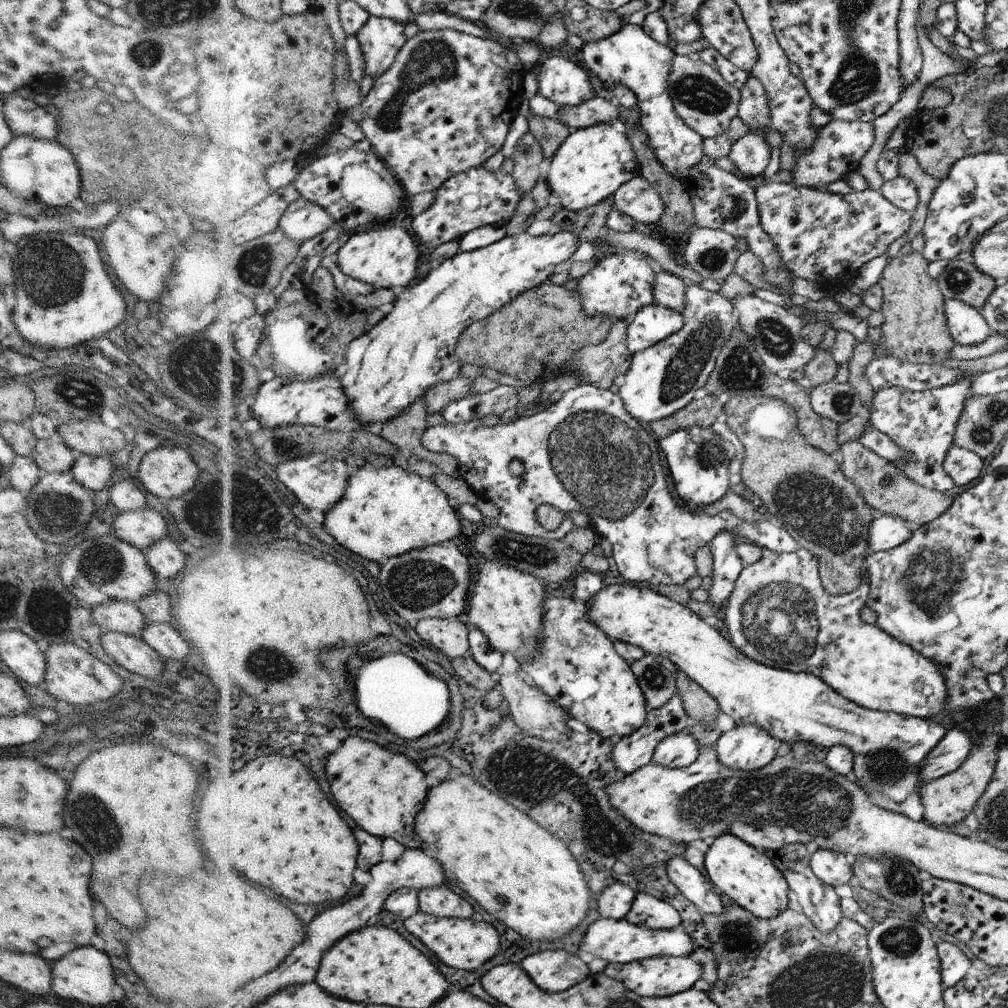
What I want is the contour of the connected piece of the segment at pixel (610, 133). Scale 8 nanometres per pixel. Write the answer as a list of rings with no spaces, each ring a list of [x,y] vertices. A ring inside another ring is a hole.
[[[599,123],[573,130],[552,158],[546,182],[562,200],[562,208],[584,210],[614,195],[639,173],[635,142],[622,126]]]

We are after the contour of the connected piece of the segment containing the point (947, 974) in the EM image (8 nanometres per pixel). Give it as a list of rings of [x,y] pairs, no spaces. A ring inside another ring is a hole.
[[[940,941],[938,953],[942,962],[942,985],[948,989],[966,976],[970,968],[970,960],[956,944],[950,942]]]

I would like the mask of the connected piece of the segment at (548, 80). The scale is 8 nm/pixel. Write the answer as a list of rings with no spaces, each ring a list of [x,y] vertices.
[[[546,54],[535,74],[538,94],[560,107],[576,107],[594,96],[589,77],[578,62]]]

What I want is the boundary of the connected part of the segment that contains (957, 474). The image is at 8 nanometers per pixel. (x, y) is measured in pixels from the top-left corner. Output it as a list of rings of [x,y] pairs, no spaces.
[[[953,444],[944,460],[944,470],[953,478],[957,486],[966,486],[972,480],[980,478],[984,470],[984,462],[976,453]]]

